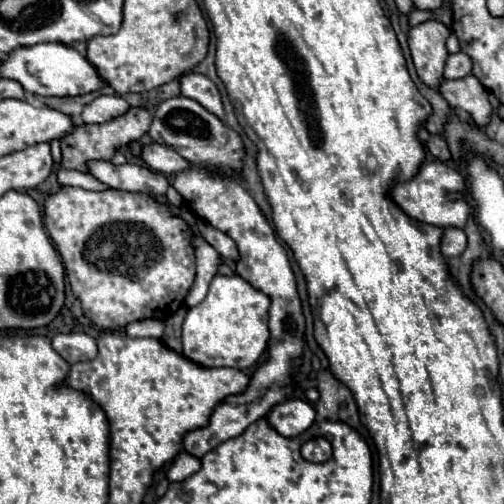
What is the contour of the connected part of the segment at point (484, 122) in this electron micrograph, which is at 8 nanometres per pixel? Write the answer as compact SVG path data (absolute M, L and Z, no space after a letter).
M467 75L455 81L441 81L439 93L447 99L453 109L463 109L471 115L471 119L479 127L487 127L491 123L493 109L489 105L487 89L477 81L477 77Z

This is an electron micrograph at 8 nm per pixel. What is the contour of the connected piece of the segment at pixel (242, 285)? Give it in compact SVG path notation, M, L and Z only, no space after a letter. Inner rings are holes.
M215 275L207 297L187 311L183 321L183 355L207 367L247 369L257 363L269 341L269 297L239 275Z

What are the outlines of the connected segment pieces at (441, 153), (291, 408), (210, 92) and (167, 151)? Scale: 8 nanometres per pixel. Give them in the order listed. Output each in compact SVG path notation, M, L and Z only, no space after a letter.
M431 135L431 143L429 141L427 147L434 158L441 161L451 160L451 158L449 158L451 154L449 149L447 149L447 143L445 143L442 136Z
M289 399L289 401L283 401L281 405L275 405L269 411L267 421L283 437L295 437L311 427L311 423L315 421L315 415L317 413L311 403L301 399Z
M187 73L181 77L181 93L189 99L195 99L197 103L201 103L209 113L217 115L219 119L223 119L223 103L221 103L221 95L219 89L215 87L215 83L199 73Z
M147 145L143 147L143 161L153 169L153 171L159 171L159 173L165 173L165 175L171 175L171 173L179 173L179 171L185 171L191 167L189 161L185 161L179 153L175 153L171 147L167 145Z

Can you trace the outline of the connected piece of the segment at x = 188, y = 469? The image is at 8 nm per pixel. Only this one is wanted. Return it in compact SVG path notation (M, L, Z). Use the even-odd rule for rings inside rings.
M181 453L181 455L177 455L177 459L173 461L173 465L171 465L171 469L169 469L169 473L167 473L167 479L171 481L171 483L181 483L181 481L185 481L189 475L193 475L197 469L201 467L201 461L197 459L197 457L193 457L193 455L189 455L189 453Z

